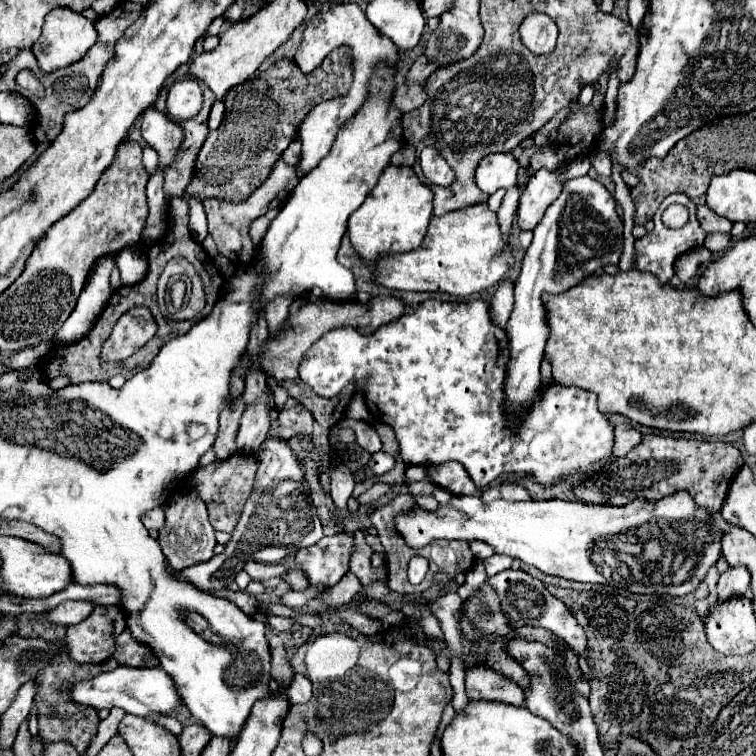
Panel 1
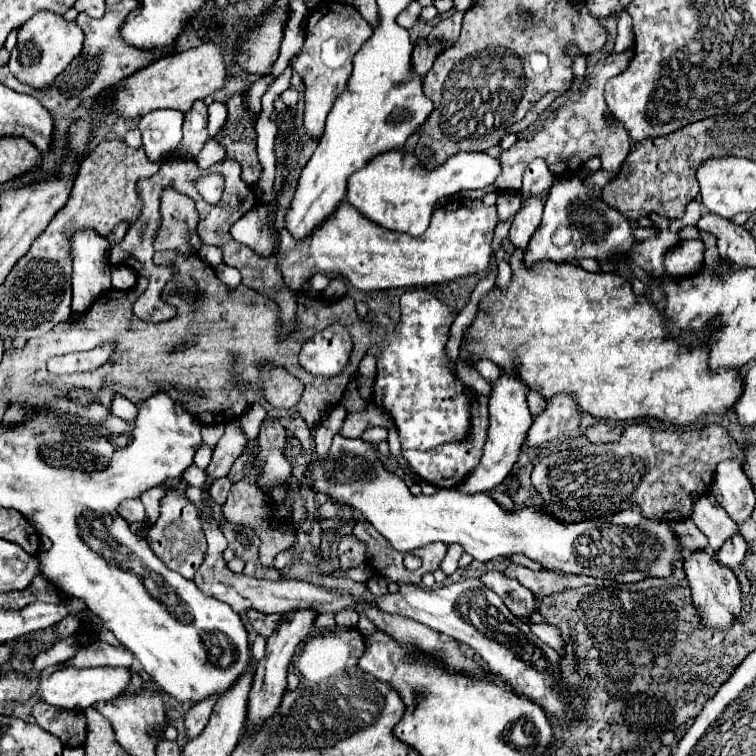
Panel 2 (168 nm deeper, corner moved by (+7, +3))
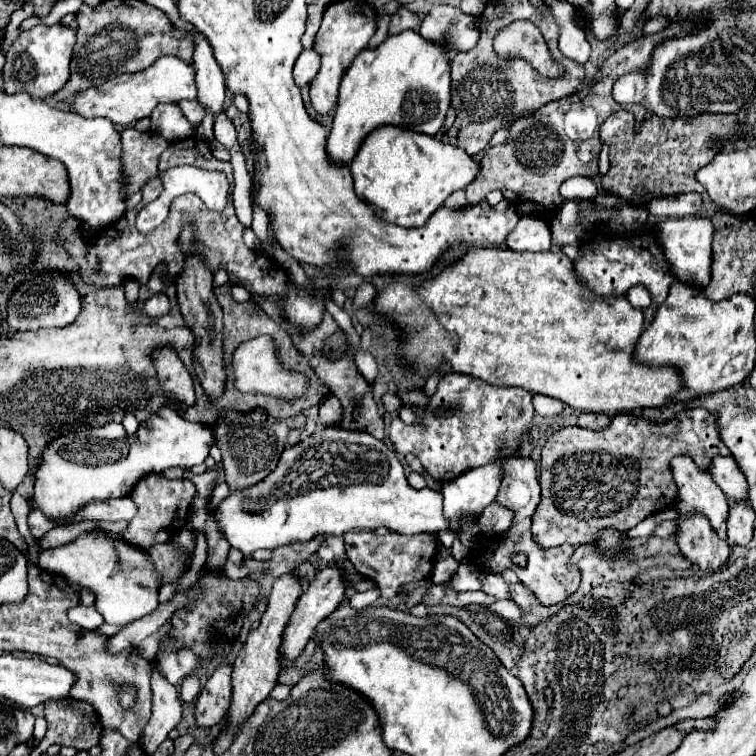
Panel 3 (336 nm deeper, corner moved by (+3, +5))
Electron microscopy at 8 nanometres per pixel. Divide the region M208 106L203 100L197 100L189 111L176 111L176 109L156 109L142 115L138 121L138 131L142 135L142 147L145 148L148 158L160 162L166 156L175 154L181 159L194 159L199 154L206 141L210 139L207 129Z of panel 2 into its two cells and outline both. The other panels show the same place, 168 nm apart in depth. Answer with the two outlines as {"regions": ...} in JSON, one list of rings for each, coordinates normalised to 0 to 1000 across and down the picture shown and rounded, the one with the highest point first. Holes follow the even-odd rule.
{"regions":[[[[261,132],[250,147],[243,149],[241,165],[241,185],[231,200],[239,210],[257,210],[263,204],[272,187],[278,184],[274,171],[275,140],[269,132]]],[[[206,144],[188,152],[183,173],[196,209],[212,214],[230,204],[241,185],[242,148],[233,144]]]]}

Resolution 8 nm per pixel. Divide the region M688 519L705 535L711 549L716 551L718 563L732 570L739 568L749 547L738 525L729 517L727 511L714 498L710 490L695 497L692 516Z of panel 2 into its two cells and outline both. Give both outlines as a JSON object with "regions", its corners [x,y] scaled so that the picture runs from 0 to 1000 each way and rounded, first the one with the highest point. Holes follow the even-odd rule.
{"regions":[[[[939,648],[934,653],[919,657],[915,683],[910,687],[933,708],[940,726],[954,728],[962,713],[978,704],[976,694],[964,684],[962,676],[944,659]]],[[[980,705],[970,706],[968,712],[962,713],[958,722],[954,722],[954,728],[947,729],[950,745],[974,754],[981,746],[981,741],[991,726]]]]}

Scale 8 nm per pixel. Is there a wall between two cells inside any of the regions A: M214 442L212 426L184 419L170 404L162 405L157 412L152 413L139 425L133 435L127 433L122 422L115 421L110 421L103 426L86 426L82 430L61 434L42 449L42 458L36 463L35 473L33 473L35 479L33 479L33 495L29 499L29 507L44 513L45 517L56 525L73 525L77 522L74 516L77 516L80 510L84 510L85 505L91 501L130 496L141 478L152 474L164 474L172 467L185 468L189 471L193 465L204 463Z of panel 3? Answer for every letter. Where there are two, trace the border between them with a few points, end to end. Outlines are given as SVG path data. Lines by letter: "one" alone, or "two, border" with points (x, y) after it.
A: one

